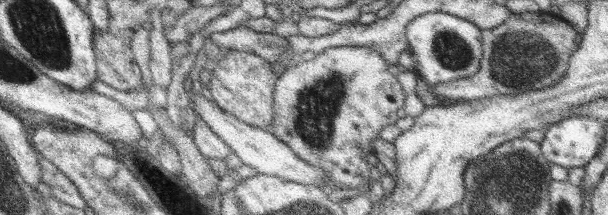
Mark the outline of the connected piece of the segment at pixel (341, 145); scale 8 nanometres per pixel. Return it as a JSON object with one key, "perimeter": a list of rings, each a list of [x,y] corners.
{"perimeter":[[[339,46],[324,49],[311,60],[298,60],[278,76],[273,93],[273,121],[267,129],[275,138],[285,143],[303,161],[321,169],[325,185],[321,188],[333,195],[347,194],[351,189],[361,189],[371,181],[367,156],[371,143],[388,125],[396,124],[397,111],[404,107],[405,92],[396,75],[387,70],[387,62],[375,48],[367,46]]]}

